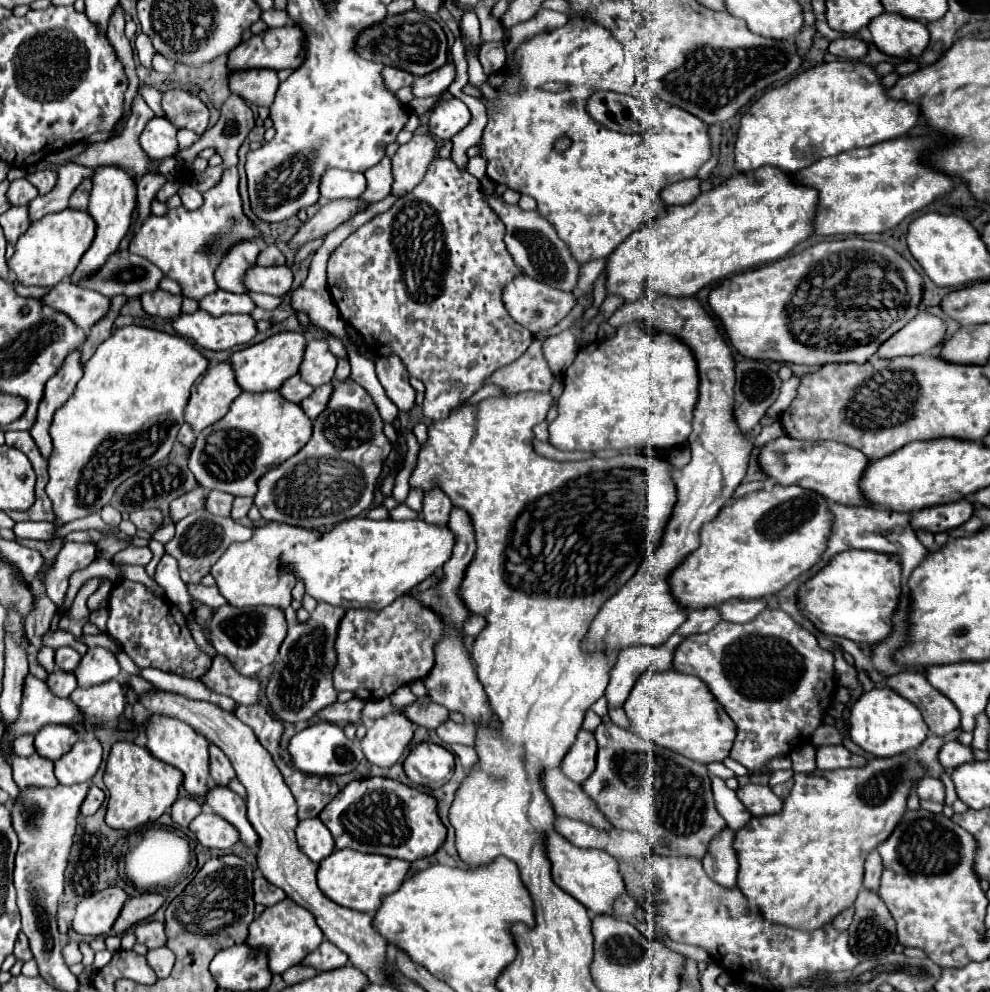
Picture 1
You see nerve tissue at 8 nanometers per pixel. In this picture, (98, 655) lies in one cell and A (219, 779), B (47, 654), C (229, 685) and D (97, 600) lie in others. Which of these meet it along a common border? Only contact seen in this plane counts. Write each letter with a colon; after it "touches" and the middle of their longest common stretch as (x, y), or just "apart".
A: apart
B: apart
C: apart
D: apart

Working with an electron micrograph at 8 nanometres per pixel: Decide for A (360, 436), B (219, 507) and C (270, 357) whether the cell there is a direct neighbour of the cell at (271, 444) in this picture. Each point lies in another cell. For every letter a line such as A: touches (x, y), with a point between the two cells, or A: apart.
A: touches (285, 460)
B: touches (222, 491)
C: touches (259, 392)

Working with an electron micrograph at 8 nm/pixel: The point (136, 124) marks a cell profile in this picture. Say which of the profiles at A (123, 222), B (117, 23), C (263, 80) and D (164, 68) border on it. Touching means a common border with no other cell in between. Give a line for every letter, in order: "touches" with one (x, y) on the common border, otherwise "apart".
A: touches (120, 166)
B: touches (132, 99)
C: apart
D: apart

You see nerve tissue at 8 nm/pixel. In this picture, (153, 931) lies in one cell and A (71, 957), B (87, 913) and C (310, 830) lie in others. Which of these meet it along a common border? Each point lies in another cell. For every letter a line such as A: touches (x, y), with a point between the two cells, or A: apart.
A: apart
B: apart
C: apart

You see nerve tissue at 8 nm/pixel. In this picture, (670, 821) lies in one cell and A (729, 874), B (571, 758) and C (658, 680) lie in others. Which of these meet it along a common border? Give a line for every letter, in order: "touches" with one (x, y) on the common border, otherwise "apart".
A: touches (710, 841)
B: touches (595, 759)
C: touches (666, 748)

